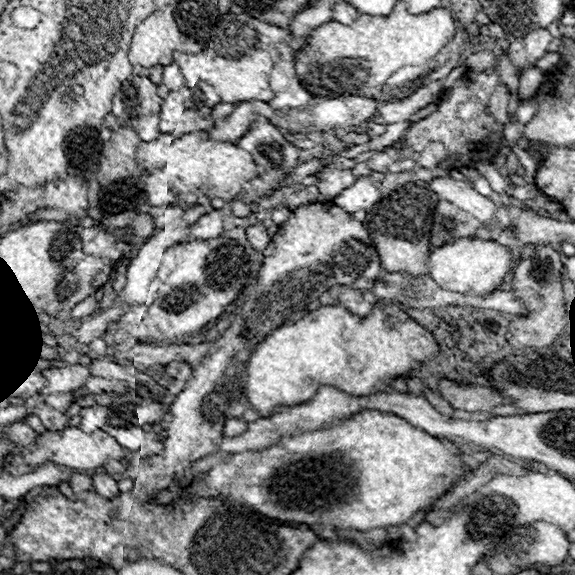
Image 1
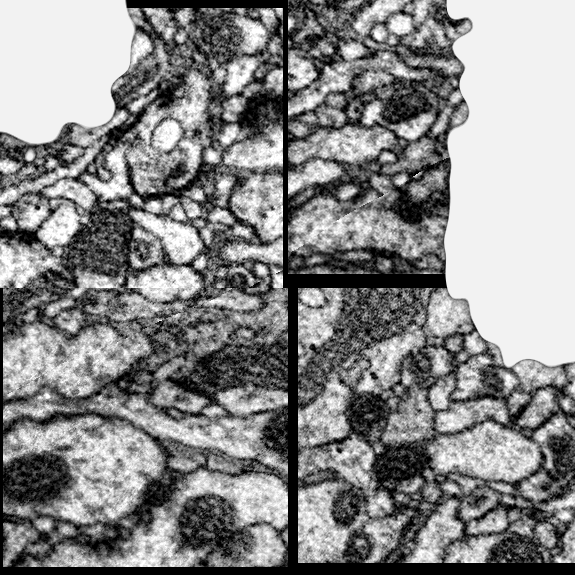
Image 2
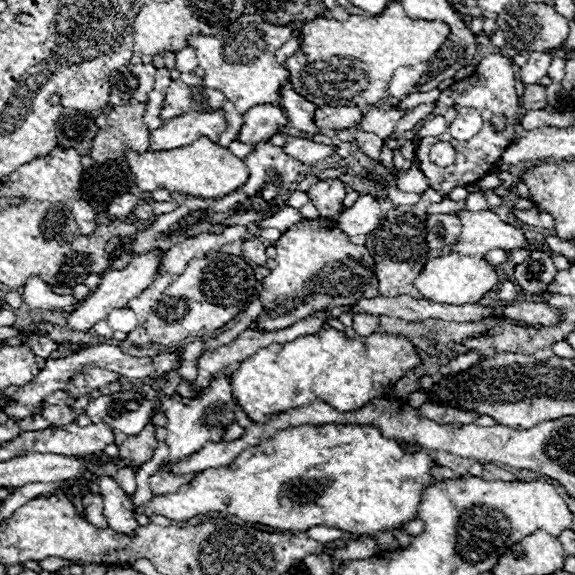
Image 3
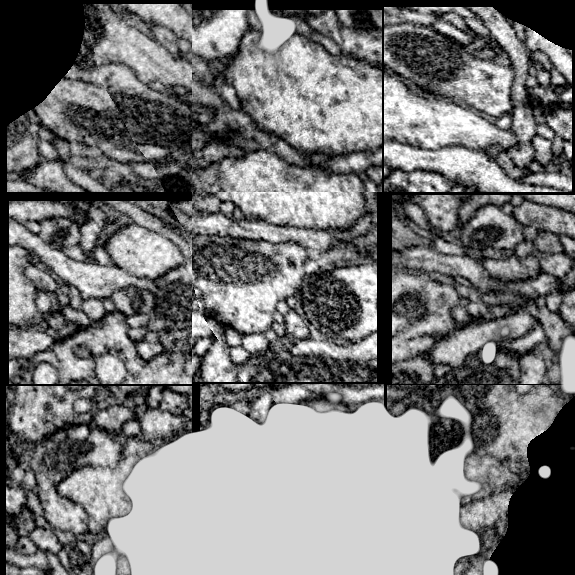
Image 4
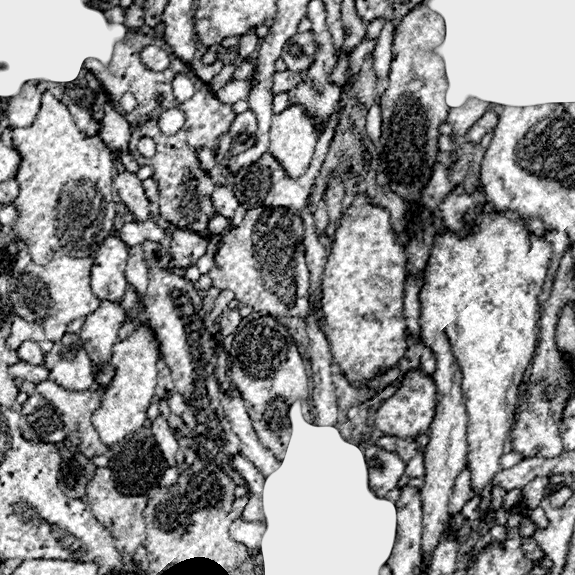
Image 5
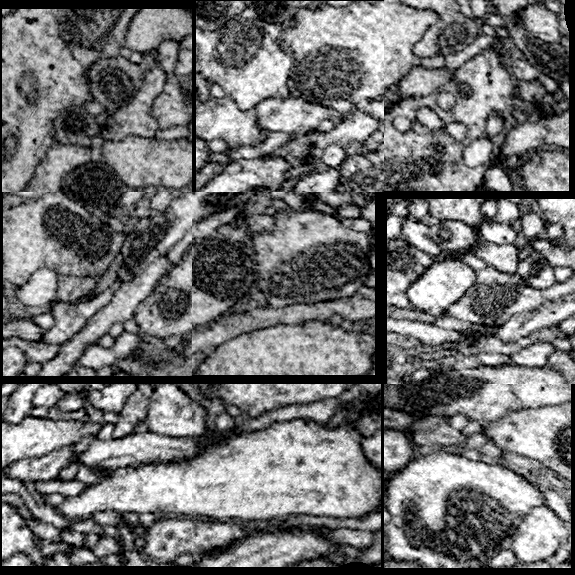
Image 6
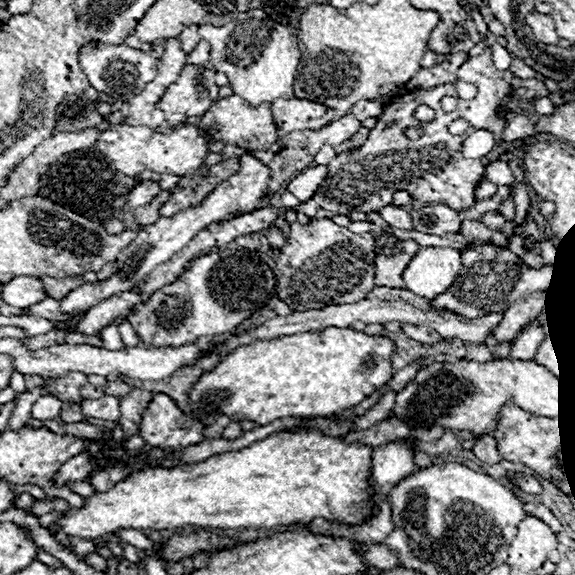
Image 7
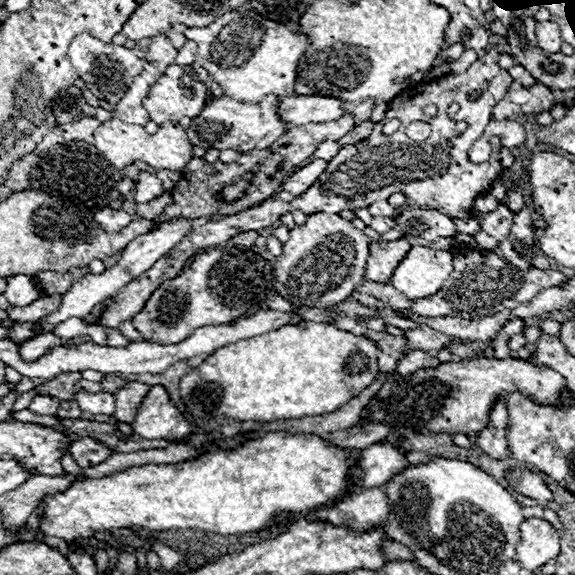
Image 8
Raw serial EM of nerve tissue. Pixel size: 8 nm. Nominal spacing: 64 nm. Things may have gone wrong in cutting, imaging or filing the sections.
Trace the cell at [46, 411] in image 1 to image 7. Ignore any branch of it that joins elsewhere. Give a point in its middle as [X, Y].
[71, 413]

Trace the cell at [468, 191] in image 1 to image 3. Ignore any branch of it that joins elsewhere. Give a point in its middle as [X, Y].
[483, 231]

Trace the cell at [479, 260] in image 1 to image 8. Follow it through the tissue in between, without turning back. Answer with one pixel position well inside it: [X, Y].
[426, 270]

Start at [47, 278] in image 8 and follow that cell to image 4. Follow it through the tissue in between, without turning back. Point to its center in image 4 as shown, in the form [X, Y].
[510, 363]

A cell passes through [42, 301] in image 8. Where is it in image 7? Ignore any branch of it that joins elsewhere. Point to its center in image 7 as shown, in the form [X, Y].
[49, 309]

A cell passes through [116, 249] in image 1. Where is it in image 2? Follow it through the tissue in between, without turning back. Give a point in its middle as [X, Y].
[353, 459]

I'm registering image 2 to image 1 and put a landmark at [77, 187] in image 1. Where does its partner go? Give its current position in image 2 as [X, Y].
[360, 451]

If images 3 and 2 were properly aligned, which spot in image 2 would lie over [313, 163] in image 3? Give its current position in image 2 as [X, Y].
[13, 175]

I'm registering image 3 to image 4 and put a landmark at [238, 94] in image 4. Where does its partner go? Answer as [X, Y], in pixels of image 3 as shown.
[399, 451]

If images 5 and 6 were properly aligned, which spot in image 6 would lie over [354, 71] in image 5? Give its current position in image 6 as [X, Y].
[522, 334]

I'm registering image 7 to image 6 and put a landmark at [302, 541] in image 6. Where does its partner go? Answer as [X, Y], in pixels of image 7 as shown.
[312, 554]

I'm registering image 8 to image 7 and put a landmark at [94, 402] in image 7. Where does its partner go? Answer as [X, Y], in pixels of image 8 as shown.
[92, 399]

